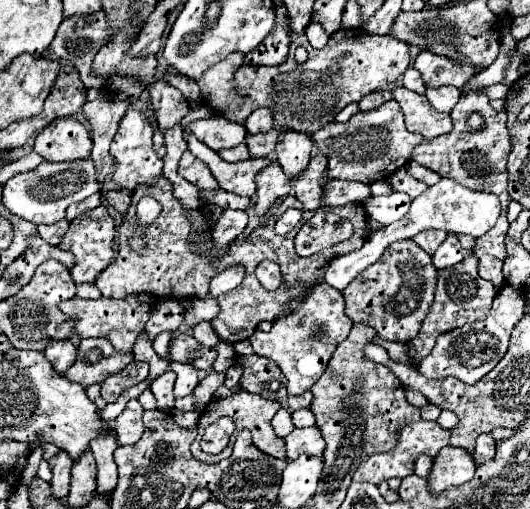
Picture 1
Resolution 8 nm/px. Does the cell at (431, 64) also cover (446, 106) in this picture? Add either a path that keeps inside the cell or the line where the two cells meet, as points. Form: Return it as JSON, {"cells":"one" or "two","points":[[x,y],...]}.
{"cells":"two","points":[[427,87],[441,88],[442,86],[450,85],[462,90]]}

